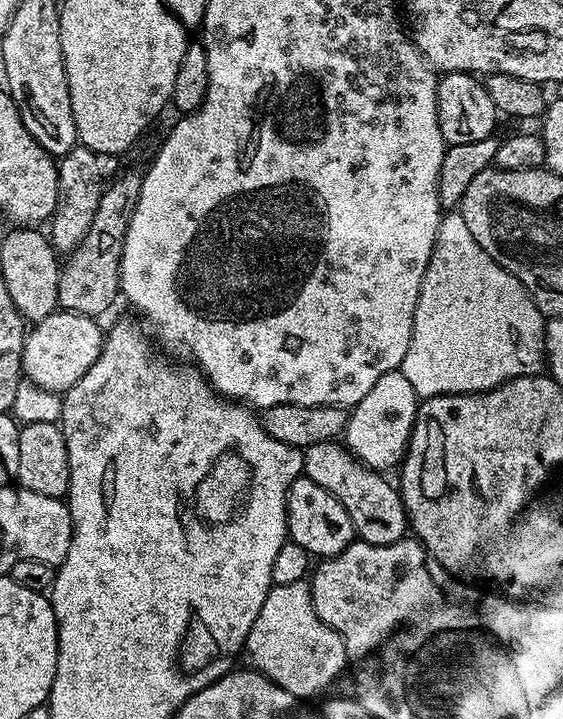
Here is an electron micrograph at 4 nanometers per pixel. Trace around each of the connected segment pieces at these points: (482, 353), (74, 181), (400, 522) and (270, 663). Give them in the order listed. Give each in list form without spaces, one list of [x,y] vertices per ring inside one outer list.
[[[452,210],[441,219],[434,250],[422,278],[418,306],[414,310],[414,326],[410,334],[410,350],[402,358],[400,373],[414,386],[417,397],[446,396],[463,392],[489,392],[507,380],[537,375],[546,364],[546,317],[532,301],[532,296],[494,262],[470,234],[459,211]]]
[[[82,143],[70,149],[66,155],[59,157],[58,170],[58,202],[52,211],[50,221],[50,239],[57,253],[72,252],[86,238],[86,230],[90,230],[90,222],[94,222],[94,214],[98,214],[98,202],[106,187],[104,172],[100,169],[102,158],[94,150]]]
[[[327,440],[303,449],[303,475],[310,477],[322,490],[334,494],[342,506],[346,506],[346,514],[350,514],[353,533],[359,539],[370,542],[374,546],[386,546],[390,542],[405,539],[409,531],[408,516],[404,512],[404,503],[397,485],[387,479],[387,475],[375,472],[365,466],[363,459],[351,456],[340,442]]]
[[[304,580],[277,584],[268,589],[266,602],[250,626],[243,651],[255,671],[282,686],[291,696],[305,698],[327,693],[332,683],[349,667],[348,655],[340,633],[326,626],[312,605],[312,595]]]

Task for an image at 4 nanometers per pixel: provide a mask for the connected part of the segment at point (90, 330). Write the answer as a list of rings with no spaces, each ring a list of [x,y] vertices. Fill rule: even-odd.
[[[57,310],[50,314],[50,318],[42,318],[42,322],[31,325],[24,338],[23,375],[42,390],[59,394],[67,392],[86,370],[90,370],[90,366],[94,366],[102,350],[106,332],[96,324],[99,323],[91,316]]]

